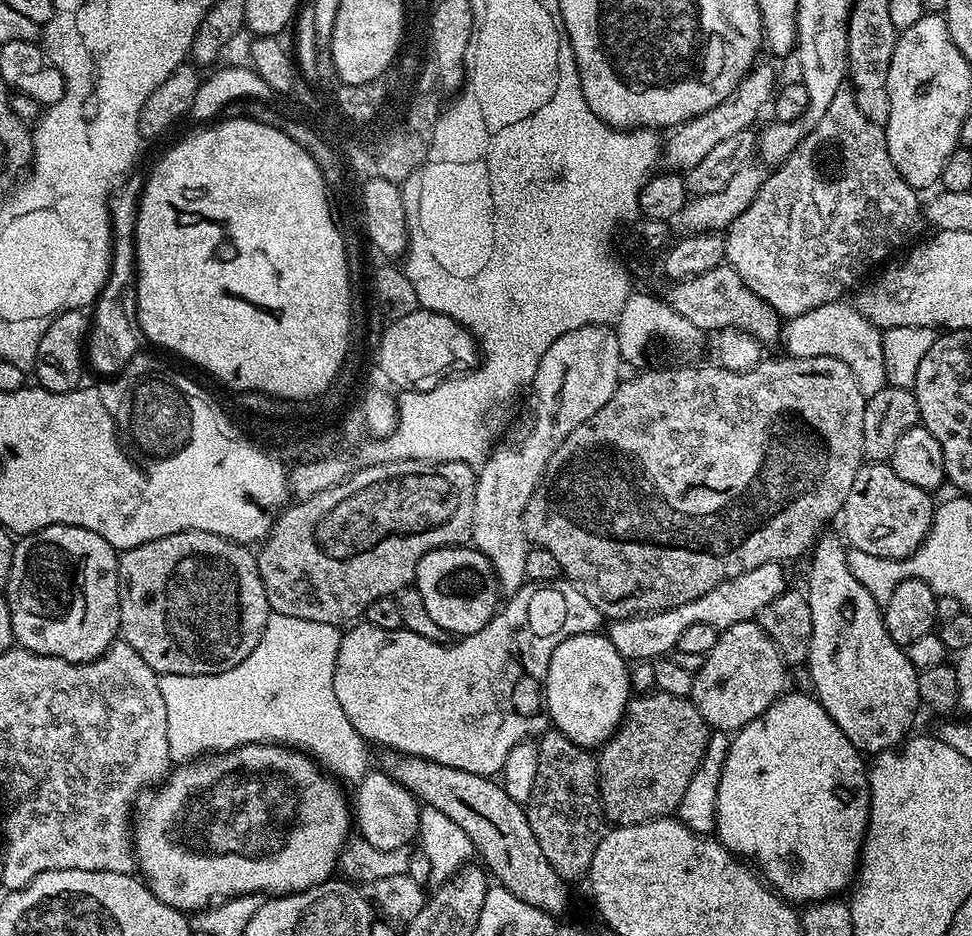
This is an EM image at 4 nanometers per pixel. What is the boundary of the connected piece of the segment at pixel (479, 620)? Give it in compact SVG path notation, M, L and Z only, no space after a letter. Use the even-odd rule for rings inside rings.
M457 546L455 548L435 548L430 550L418 562L416 567L416 579L414 586L418 594L422 594L422 602L426 605L426 611L438 626L446 634L453 632L453 637L463 638L482 630L496 615L502 604L502 593L500 583L496 580L496 571L492 568L492 563L474 546Z

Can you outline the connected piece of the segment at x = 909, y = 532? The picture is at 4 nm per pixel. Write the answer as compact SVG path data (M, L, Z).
M865 463L860 469L858 478L854 478L854 486L850 486L850 494L846 494L842 521L844 520L843 535L847 543L878 558L909 559L920 551L921 546L927 541L928 531L934 527L934 500L928 496L931 496L929 489L919 488L898 478L898 474L894 474L894 470L887 463Z

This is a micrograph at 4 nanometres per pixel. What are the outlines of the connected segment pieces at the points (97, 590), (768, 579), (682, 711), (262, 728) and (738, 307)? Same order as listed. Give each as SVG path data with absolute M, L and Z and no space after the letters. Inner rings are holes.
M51 524L16 540L6 589L12 639L34 654L81 664L111 648L120 630L117 549L82 526Z
M783 563L754 566L754 570L746 570L746 574L738 574L714 586L714 590L706 590L706 594L702 594L700 598L682 602L682 606L611 621L607 625L609 628L606 629L607 638L625 662L633 662L632 660L652 662L657 658L667 657L675 649L678 637L685 632L686 626L695 626L698 622L702 622L706 626L723 630L738 622L755 620L756 613L762 610L762 606L774 602L774 598L778 598L778 594L786 590L784 568Z
M651 691L637 700L629 699L620 727L596 756L600 810L603 819L612 826L671 817L706 750L710 729L691 699Z
M272 612L266 622L266 630L262 630L262 638L258 642L258 646L254 646L254 650L250 650L250 654L242 662L238 662L238 666L234 666L222 674L210 674L209 676L179 676L178 674L160 676L162 702L166 702L166 734L168 735L168 750L171 759L176 762L187 762L201 754L231 752L233 748L241 748L243 744L279 744L311 756L317 764L323 766L333 777L339 778L341 781L359 782L370 768L370 764L368 764L369 745L364 737L358 734L358 730L354 730L350 718L346 718L346 714L342 714L342 706L338 706L338 697L334 695L334 662L338 658L341 635L341 629L337 625L326 622L310 622L306 618L290 618L286 614Z
M726 262L696 277L677 280L671 287L670 303L673 310L682 314L682 318L694 322L694 326L698 326L705 334L715 334L724 328L737 328L750 334L764 346L781 339L782 318L771 306L762 302L762 298L758 298L758 294L754 294Z

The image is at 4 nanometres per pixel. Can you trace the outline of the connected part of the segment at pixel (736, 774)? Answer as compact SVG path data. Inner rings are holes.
M790 692L781 695L780 699L775 700L761 716L754 718L754 722L750 722L732 736L732 745L726 754L726 762L722 766L722 782L718 782L715 835L729 852L755 865L759 875L785 900L796 906L807 906L818 900L839 897L840 891L844 887L847 889L857 875L860 849L864 846L864 831L868 828L869 769L866 767L865 757L852 745L850 738L846 738L842 729L832 721L830 714L826 714L826 710L820 705L815 695L799 696L796 692Z

